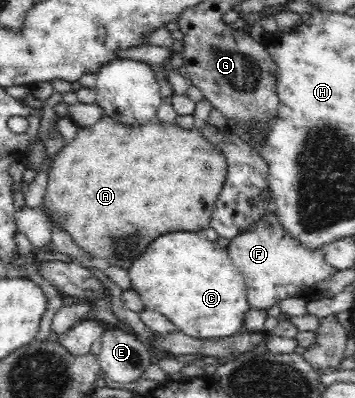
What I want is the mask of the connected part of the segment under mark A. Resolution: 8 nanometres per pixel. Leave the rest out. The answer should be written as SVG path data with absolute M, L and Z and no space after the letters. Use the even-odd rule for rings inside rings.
M103 115L95 124L87 126L87 128L79 128L74 140L66 144L55 155L48 171L48 184L44 194L45 201L41 208L56 224L66 230L72 236L75 244L87 251L91 258L104 258L109 260L111 266L119 266L128 270L135 263L135 260L139 260L139 256L147 250L151 240L159 238L161 234L181 232L181 230L183 232L203 233L203 230L210 226L212 212L227 176L227 167L227 161L223 153L218 149L217 145L209 142L202 135L202 131L199 128L185 129L175 121L161 122L158 119L151 120L147 124L141 124L141 126L129 126L128 124L119 124L110 116Z

